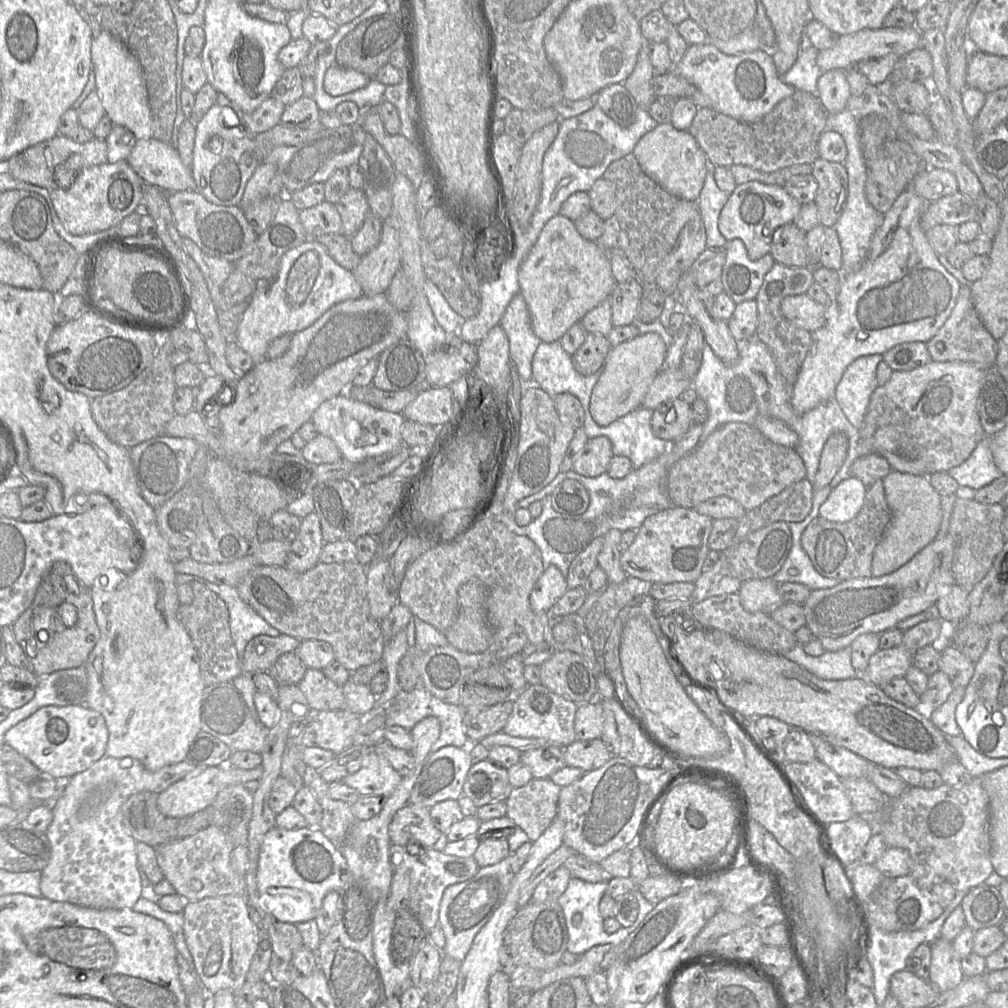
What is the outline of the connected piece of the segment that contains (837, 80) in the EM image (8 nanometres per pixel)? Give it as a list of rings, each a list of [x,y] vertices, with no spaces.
[[[845,70],[822,72],[818,78],[816,93],[828,114],[845,110],[851,96]]]

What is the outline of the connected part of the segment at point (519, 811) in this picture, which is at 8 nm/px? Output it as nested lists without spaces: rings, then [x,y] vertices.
[[[533,778],[526,785],[513,788],[506,800],[506,817],[535,842],[557,816],[562,787],[550,778]]]

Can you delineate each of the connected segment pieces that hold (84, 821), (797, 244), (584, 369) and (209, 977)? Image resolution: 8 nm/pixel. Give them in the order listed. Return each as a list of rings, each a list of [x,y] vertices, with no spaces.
[[[103,756],[85,771],[72,776],[64,786],[62,794],[51,804],[53,820],[45,833],[51,845],[51,858],[41,871],[42,896],[52,901],[69,902],[86,908],[132,908],[141,897],[142,885],[137,870],[136,841],[124,830],[121,822],[123,803],[131,795],[139,792],[153,792],[159,795],[173,783],[205,768],[182,761],[150,771],[140,761],[130,757]]]
[[[793,223],[777,229],[769,254],[776,263],[789,268],[811,267],[806,233]]]
[[[587,333],[578,350],[572,355],[574,368],[578,373],[589,376],[598,371],[611,350],[610,342],[601,333]]]
[[[224,895],[186,902],[184,937],[200,985],[208,994],[228,989],[236,993],[245,983],[257,949],[257,932],[244,895]]]

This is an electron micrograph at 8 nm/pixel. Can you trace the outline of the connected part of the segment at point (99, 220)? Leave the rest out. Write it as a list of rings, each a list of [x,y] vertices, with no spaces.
[[[127,160],[84,168],[77,173],[69,189],[51,188],[54,209],[67,232],[75,236],[93,234],[118,226],[121,221],[142,208],[143,180]]]

